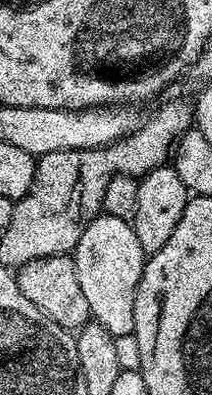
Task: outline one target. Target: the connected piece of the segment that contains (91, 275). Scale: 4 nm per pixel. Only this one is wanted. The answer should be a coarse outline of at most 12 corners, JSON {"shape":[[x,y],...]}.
{"shape":[[104,212],[71,257],[90,319],[135,328],[147,261],[132,225]]}

